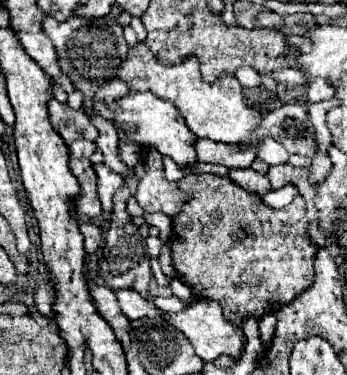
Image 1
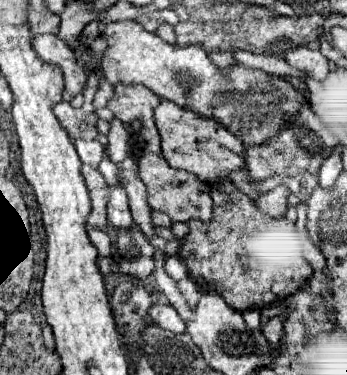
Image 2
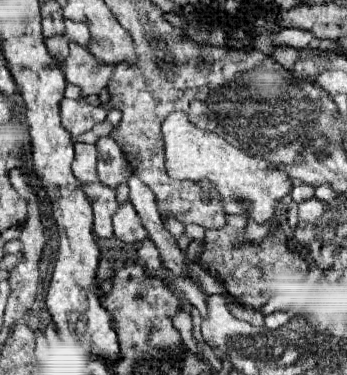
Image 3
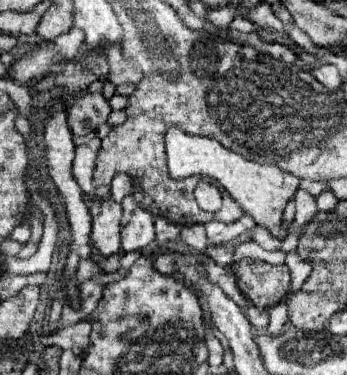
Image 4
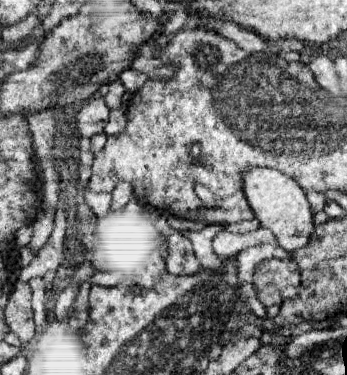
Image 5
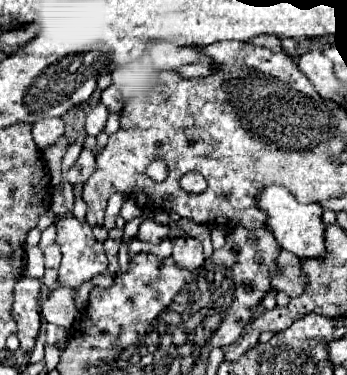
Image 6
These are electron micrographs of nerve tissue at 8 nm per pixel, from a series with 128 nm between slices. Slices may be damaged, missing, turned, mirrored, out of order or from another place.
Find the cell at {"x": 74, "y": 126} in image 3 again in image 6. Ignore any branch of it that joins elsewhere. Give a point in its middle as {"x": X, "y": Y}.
{"x": 98, "y": 117}

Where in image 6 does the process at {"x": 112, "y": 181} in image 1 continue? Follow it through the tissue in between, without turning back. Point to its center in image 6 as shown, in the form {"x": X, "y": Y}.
{"x": 150, "y": 232}

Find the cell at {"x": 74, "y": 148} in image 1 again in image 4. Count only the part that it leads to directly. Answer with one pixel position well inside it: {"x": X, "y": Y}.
{"x": 84, "y": 163}

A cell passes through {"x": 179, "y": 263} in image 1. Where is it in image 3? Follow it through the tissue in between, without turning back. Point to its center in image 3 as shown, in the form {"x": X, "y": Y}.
{"x": 253, "y": 273}

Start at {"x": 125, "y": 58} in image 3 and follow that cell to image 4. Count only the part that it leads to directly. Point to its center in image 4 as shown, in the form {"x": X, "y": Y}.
{"x": 92, "y": 12}

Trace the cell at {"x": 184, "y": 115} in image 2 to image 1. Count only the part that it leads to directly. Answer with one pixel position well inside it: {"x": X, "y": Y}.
{"x": 155, "y": 124}

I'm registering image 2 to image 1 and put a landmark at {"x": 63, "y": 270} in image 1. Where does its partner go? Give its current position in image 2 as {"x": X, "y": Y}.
{"x": 63, "y": 270}

